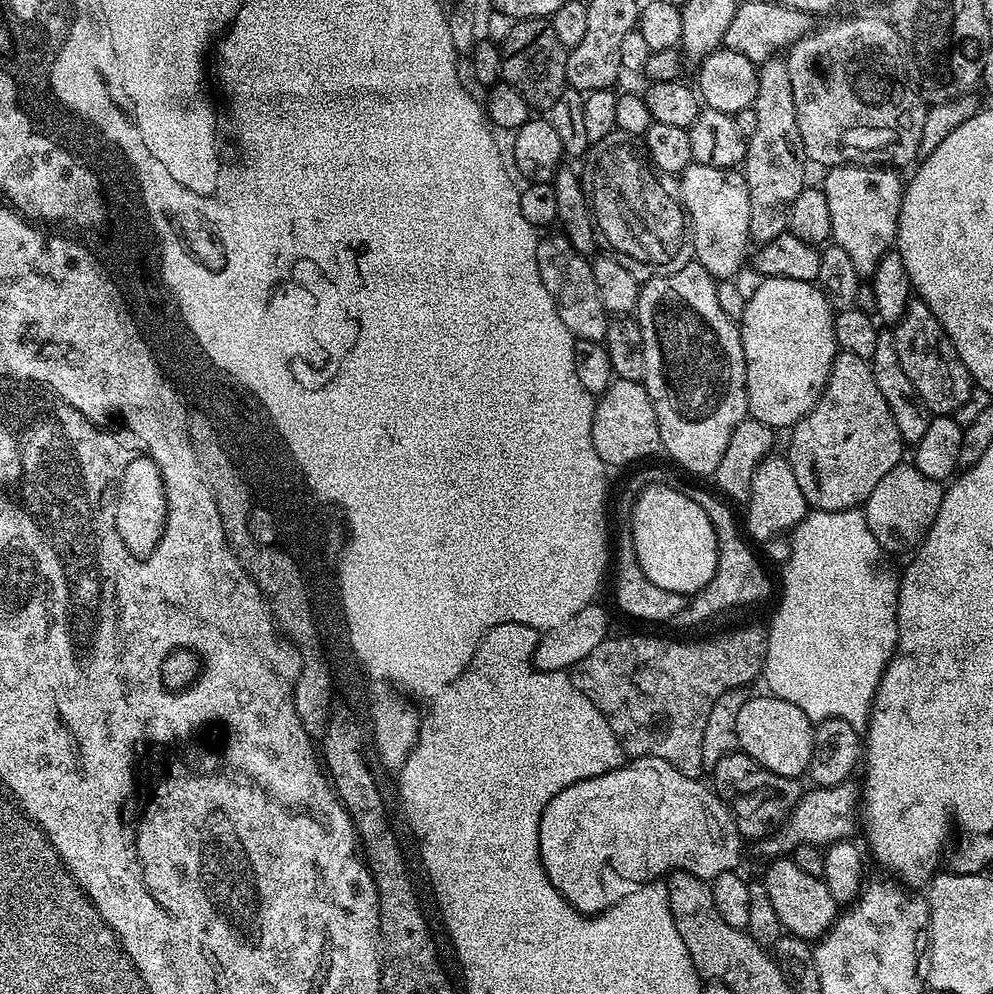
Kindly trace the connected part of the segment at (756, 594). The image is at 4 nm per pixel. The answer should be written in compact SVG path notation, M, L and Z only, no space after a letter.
M683 483L679 485L679 489L682 494L686 494L691 500L698 502L698 506L702 506L702 510L706 510L706 518L710 518L710 522L714 526L714 534L718 538L718 566L714 578L702 591L695 593L687 601L686 610L681 612L678 617L679 623L700 624L703 620L714 619L719 612L724 612L727 608L740 608L743 604L756 604L759 600L766 599L772 592L772 584L768 581L763 566L760 565L761 557L759 555L756 557L752 553L751 546L753 547L753 545L746 539L745 533L738 523L738 516L727 508L729 505L715 491L707 492L706 489L699 488L696 484Z

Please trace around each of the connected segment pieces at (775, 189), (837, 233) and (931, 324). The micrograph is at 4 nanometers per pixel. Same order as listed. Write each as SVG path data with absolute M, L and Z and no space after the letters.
M773 58L756 70L758 94L751 108L756 124L753 133L746 136L748 149L742 171L750 190L749 237L757 245L781 236L788 227L788 215L794 198L806 187L804 169L806 157L802 134L798 134L798 114L794 114L794 90L790 90L790 70L784 58Z
M845 164L832 166L823 173L822 187L826 194L826 203L830 206L830 226L832 240L854 262L861 278L871 277L880 259L888 253L896 242L896 216L900 212L900 200L904 197L904 184L888 168L871 168L868 164Z
M919 298L909 300L902 318L897 320L891 329L894 349L898 350L898 362L902 362L902 370L906 370L906 378L918 390L928 411L937 416L952 416L966 398L970 398L974 387L972 375L966 370L966 362L958 358L958 350L954 350L954 342L942 330L938 318Z

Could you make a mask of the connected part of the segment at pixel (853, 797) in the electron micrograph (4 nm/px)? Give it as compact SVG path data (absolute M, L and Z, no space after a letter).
M845 782L833 788L813 787L812 792L805 791L796 809L788 815L788 819L780 825L778 831L763 841L762 847L768 858L776 858L781 854L791 853L800 844L827 846L836 840L851 837L852 827L858 824L858 805L862 800L862 792L852 782Z

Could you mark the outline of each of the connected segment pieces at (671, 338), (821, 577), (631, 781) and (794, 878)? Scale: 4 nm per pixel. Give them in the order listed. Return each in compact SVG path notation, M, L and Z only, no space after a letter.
M689 262L686 266L682 266L682 270L674 270L665 276L654 276L651 280L643 281L634 313L634 319L640 323L640 329L642 330L642 350L646 362L642 383L645 390L650 394L650 402L654 406L654 414L658 418L660 447L665 453L668 451L668 456L677 464L677 466L675 465L677 469L685 468L686 471L693 472L696 476L708 477L715 473L718 462L722 462L722 453L725 452L727 444L730 443L730 434L734 434L734 426L738 426L738 422L742 422L748 416L746 362L744 361L744 351L740 341L740 330L737 321L731 320L726 314L726 310L722 310L722 306L718 306L716 286L717 281L701 264Z
M859 507L843 508L842 510L812 510L808 515L792 529L790 533L792 549L787 564L783 565L784 589L780 592L780 605L776 608L776 613L772 616L772 625L767 625L768 651L764 657L764 671L762 680L768 683L767 691L773 696L782 698L786 702L791 702L793 706L798 706L806 718L814 722L829 720L830 718L842 718L850 722L860 730L868 723L868 717L872 715L872 700L876 696L876 691L880 685L882 674L886 670L888 661L892 659L896 643L898 642L898 618L896 617L896 593L898 591L897 581L892 580L888 572L880 569L880 556L882 549L874 534L871 533L870 526L864 517L863 511Z
M638 756L621 763L614 770L602 774L596 778L596 902L594 902L594 842L580 842L580 788L575 784L562 794L550 798L550 802L544 807L542 822L540 823L540 857L542 866L550 878L550 882L562 894L570 906L574 906L585 914L599 914L608 911L604 900L612 900L616 892L608 892L608 888L616 888L616 884L600 884L604 876L600 876L600 844L608 844L604 852L608 852L608 860L612 860L612 844L616 844L616 832L620 832L620 824L624 824L624 816L636 816L640 820L640 844L636 844L636 864L632 868L640 868L640 876L653 876L656 872L671 873L673 870L687 872L696 875L698 878L709 882L716 877L735 872L740 864L740 844L742 837L736 828L736 821L733 820L728 807L721 802L720 797L707 783L699 784L701 781L694 776L682 774L670 762L653 756Z
M776 858L771 861L768 873L762 876L771 905L778 914L785 933L809 942L815 942L831 928L838 915L836 899L824 885L823 879L814 874L806 874L791 858Z

